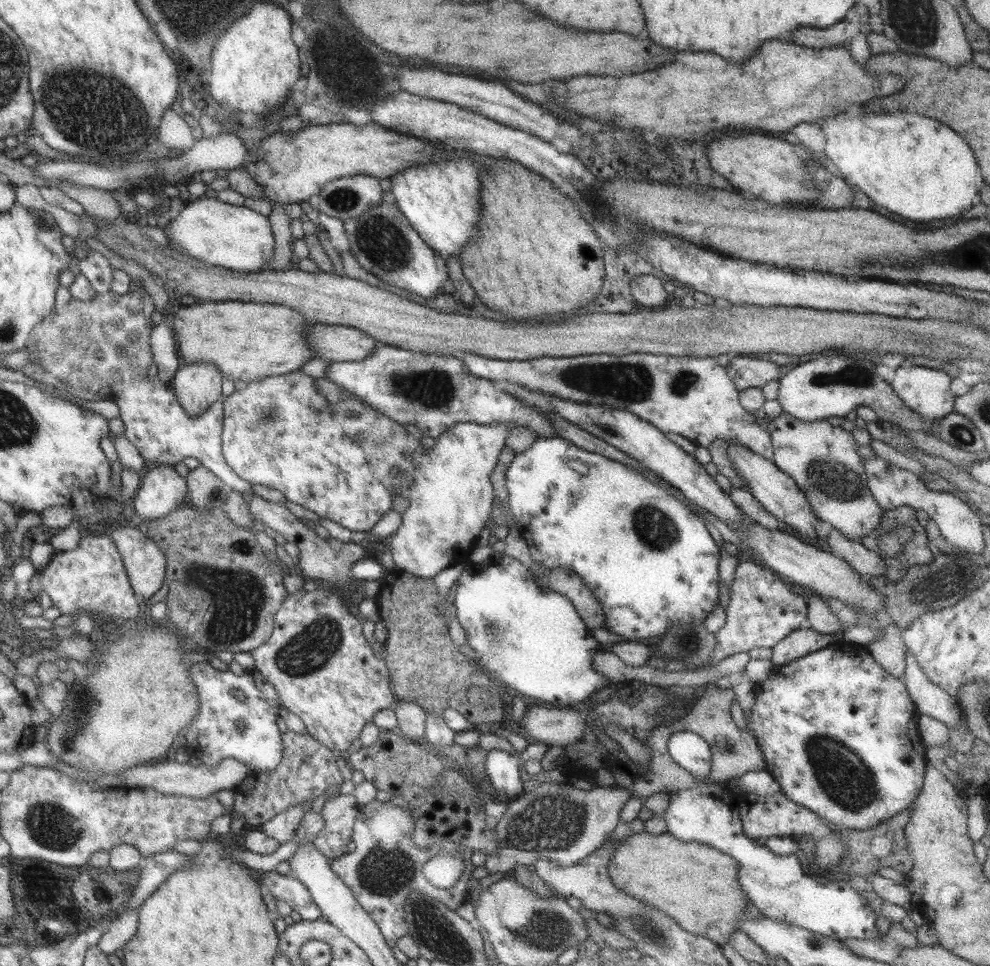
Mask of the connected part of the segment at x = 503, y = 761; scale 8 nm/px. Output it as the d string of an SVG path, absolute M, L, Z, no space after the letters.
M490 749L487 751L487 755L485 755L485 773L489 776L489 780L491 780L493 790L498 795L504 796L504 798L512 799L523 793L523 780L519 776L523 763L519 766L519 760L515 758L515 755L518 755L518 753L516 751L508 753L498 749Z

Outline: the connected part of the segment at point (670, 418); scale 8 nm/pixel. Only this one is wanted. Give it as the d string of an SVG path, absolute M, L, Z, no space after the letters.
M631 352L621 356L612 354L588 354L579 356L543 356L531 360L495 360L473 353L459 354L467 370L476 377L494 382L496 385L507 380L518 384L530 392L539 391L546 396L561 400L571 400L577 404L601 405L616 410L632 412L640 420L645 420L661 433L671 432L689 440L695 446L708 447L713 440L739 443L757 456L772 459L772 446L769 434L754 418L754 413L745 411L738 402L738 391L726 370L717 363L715 357L671 356Z

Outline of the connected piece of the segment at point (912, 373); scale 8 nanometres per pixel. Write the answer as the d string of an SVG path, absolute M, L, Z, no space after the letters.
M916 364L904 366L904 368L899 366L894 372L893 380L890 383L893 393L906 408L924 419L924 424L929 429L937 427L939 422L953 411L956 397L949 390L950 379L945 372Z

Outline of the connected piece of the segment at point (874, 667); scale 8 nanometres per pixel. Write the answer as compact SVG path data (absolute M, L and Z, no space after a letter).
M838 641L834 646L820 648L801 658L789 661L787 664L774 665L767 679L759 684L754 691L753 705L745 716L747 729L754 736L759 750L766 762L766 770L775 778L781 792L793 802L811 810L820 817L834 824L835 827L851 831L865 831L877 826L881 821L890 819L898 812L905 810L915 800L922 784L922 774L925 768L925 746L921 744L921 737L917 730L918 712L915 708L907 688L902 680L894 678L882 670L863 645L853 645Z

